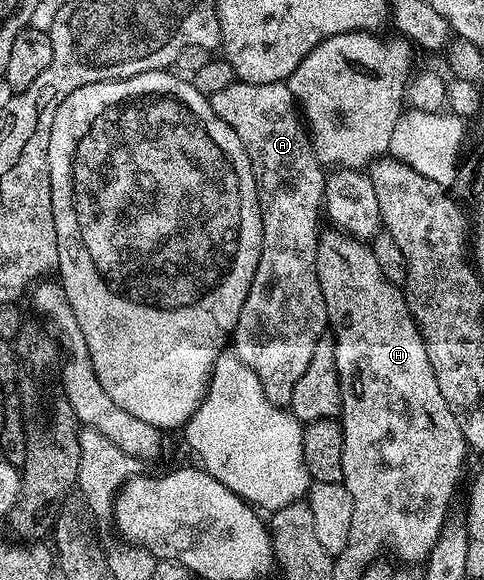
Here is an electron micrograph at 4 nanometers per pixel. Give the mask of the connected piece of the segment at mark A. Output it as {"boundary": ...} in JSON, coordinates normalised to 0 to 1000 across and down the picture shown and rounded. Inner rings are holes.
{"boundary":[[[488,136],[432,172],[440,191],[477,221],[490,240],[498,240],[514,267],[543,371],[543,424],[506,529],[498,529],[498,543],[490,550],[481,607],[502,621],[506,633],[523,640],[523,647],[531,647],[548,674],[548,688],[566,698],[593,702],[605,688],[605,667],[614,667],[614,653],[630,647],[647,619],[647,598],[680,567],[651,452],[651,428],[663,400],[659,367],[663,374],[671,291],[651,267],[636,219],[593,143],[506,143]]]}

